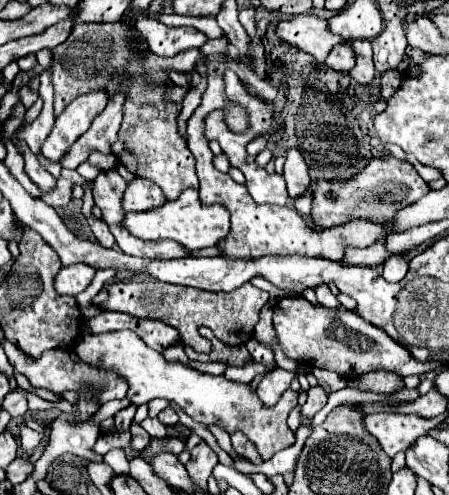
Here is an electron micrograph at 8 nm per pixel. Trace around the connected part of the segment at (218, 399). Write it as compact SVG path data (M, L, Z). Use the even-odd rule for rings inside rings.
M132 330L120 332L104 332L104 334L84 334L78 340L74 350L82 360L92 366L110 366L116 368L128 382L128 398L132 404L148 404L154 398L166 398L180 406L184 414L188 414L194 422L210 426L216 424L224 428L228 434L242 432L256 446L262 460L270 460L276 452L292 446L294 434L286 424L290 410L298 404L298 392L286 390L276 406L264 406L262 400L252 392L250 384L232 382L224 376L212 376L198 372L182 362L166 362L164 356L156 350L150 350Z

